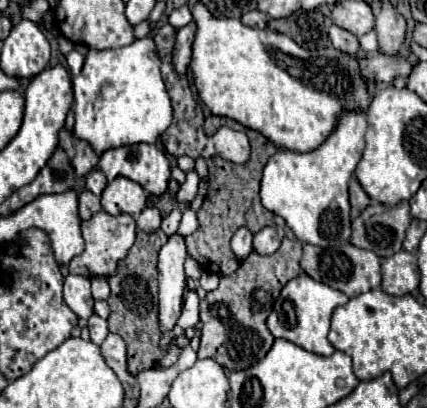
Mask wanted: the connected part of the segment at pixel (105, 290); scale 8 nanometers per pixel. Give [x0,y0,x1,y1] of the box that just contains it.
[91,277,109,301]

